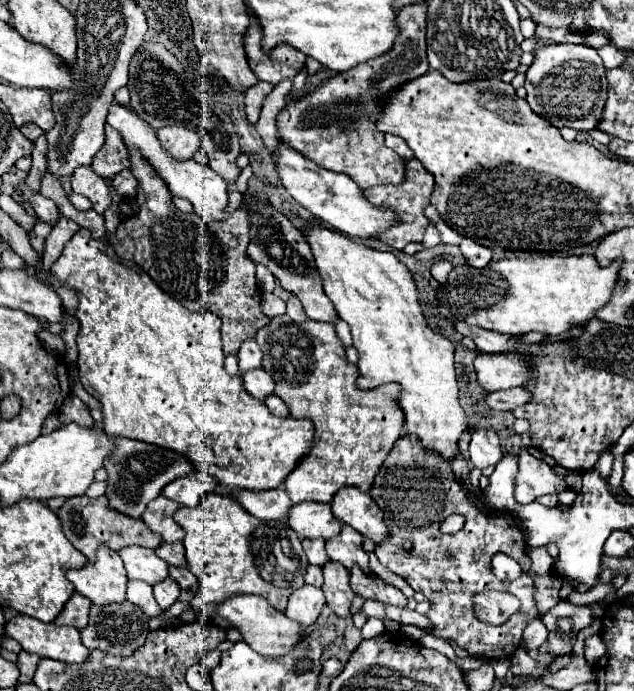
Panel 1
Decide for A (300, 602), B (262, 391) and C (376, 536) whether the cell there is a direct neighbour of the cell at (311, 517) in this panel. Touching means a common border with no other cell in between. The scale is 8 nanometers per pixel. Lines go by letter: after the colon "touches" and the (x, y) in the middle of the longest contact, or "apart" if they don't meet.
A: apart
B: apart
C: touches (333, 514)

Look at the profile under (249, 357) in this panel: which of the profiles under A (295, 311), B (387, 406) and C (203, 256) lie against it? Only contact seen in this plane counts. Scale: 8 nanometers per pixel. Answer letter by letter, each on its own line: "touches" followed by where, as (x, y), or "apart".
A: apart
B: touches (261, 351)
C: touches (242, 343)

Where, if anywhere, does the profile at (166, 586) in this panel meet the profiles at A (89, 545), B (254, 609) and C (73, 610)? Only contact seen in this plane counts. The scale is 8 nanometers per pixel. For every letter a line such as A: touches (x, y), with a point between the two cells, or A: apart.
A: apart
B: apart
C: apart

